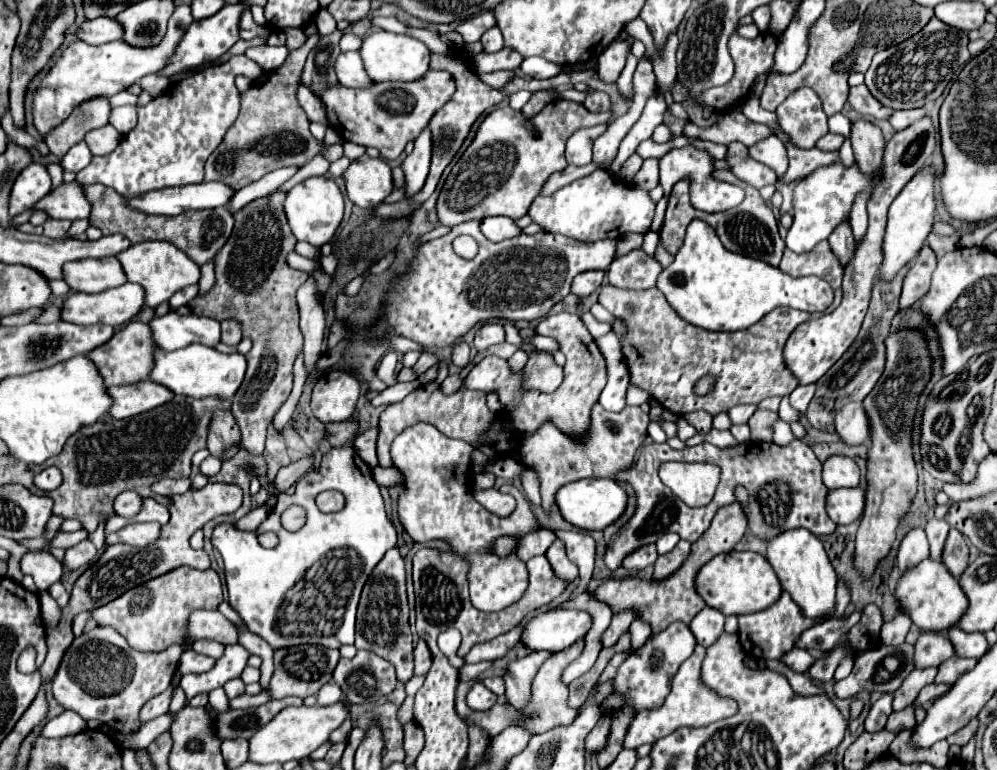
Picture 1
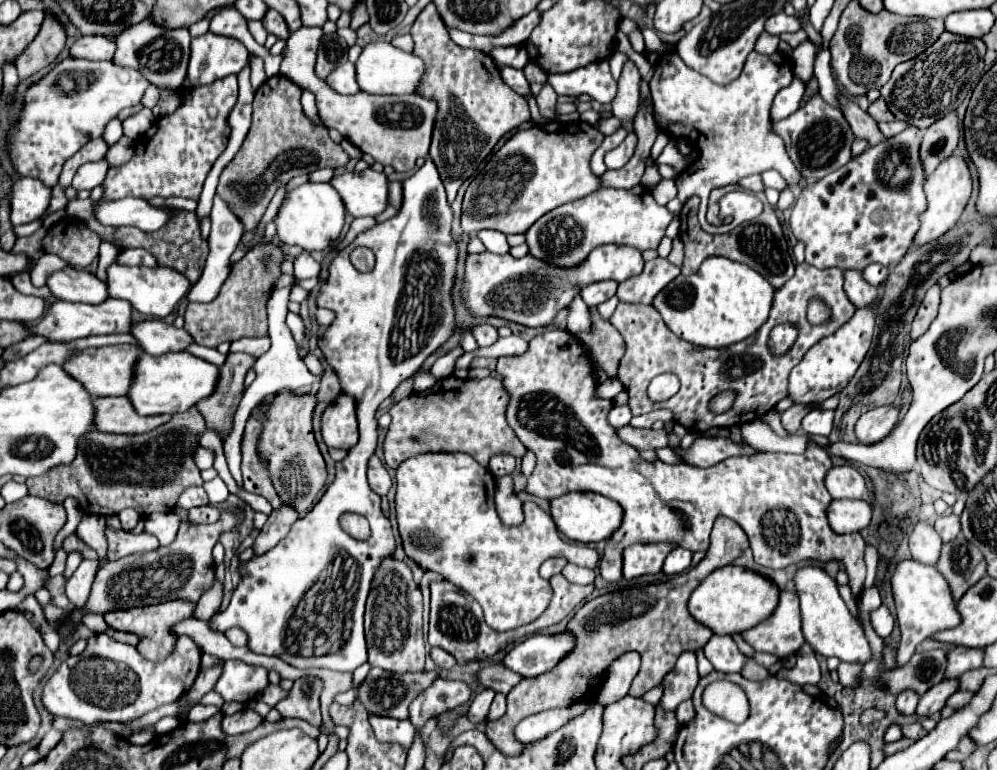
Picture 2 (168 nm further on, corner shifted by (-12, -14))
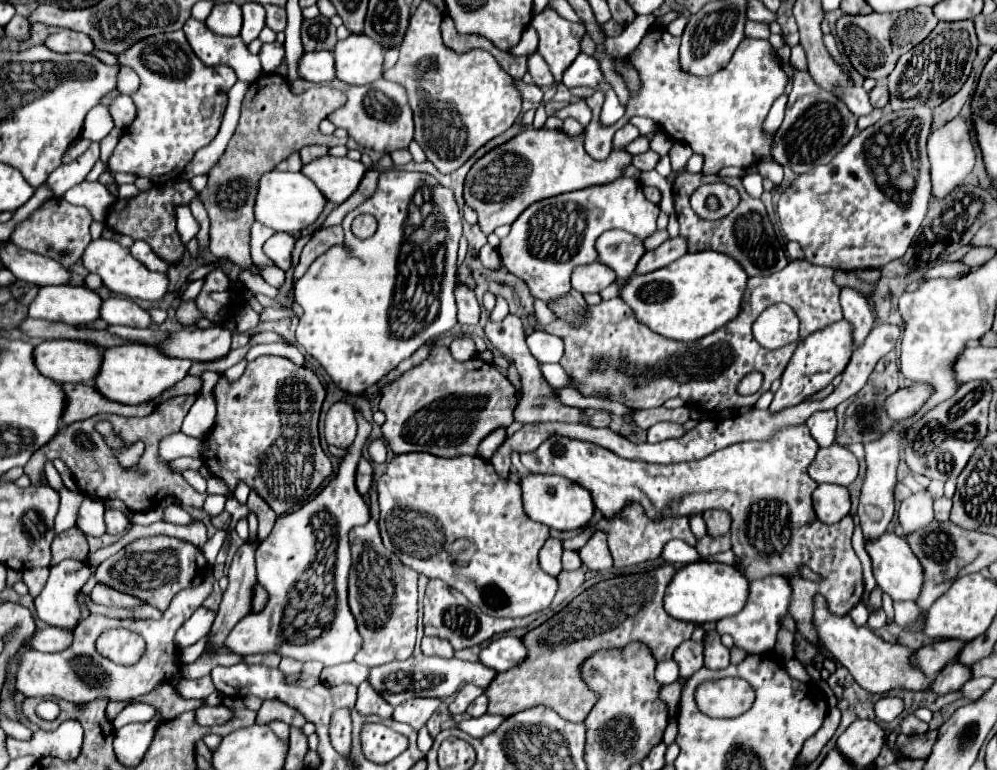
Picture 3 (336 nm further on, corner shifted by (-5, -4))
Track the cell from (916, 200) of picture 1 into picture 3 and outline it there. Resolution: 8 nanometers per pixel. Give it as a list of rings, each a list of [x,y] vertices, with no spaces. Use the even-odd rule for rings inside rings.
[[[956,116],[954,120],[946,122],[942,128],[934,130],[928,138],[928,156],[930,156],[930,164],[932,164],[930,176],[932,176],[934,198],[944,198],[950,190],[962,186],[964,178],[970,174],[970,170],[974,166],[974,160],[976,160],[968,120],[964,120],[962,116]]]

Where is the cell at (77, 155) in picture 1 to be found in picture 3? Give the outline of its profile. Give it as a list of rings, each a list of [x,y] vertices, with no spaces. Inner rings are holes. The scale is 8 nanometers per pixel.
[[[92,142],[88,150],[74,162],[70,164],[60,164],[46,180],[46,186],[50,188],[52,196],[64,196],[66,190],[70,190],[72,186],[84,182],[84,178],[88,176],[88,172],[92,170],[94,162],[100,158],[100,144]]]

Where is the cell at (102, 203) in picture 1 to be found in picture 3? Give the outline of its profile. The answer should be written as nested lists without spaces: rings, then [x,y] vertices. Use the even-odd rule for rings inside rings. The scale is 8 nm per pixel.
[[[174,180],[174,182],[168,182],[166,186],[158,188],[154,186],[150,192],[140,192],[138,196],[134,198],[128,198],[128,200],[116,200],[108,214],[106,214],[106,226],[116,232],[116,234],[128,234],[132,236],[134,240],[144,240],[150,244],[150,248],[160,256],[160,258],[166,258],[166,262],[170,264],[176,264],[180,262],[180,258],[184,256],[186,248],[184,244],[180,242],[180,236],[176,232],[176,214],[174,214],[174,206],[176,204],[190,204],[194,198],[196,198],[196,190],[190,186],[188,180]]]

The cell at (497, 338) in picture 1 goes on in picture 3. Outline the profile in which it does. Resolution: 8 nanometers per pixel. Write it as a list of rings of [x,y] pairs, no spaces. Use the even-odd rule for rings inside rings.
[[[458,284],[454,288],[456,306],[458,306],[458,322],[460,324],[478,324],[480,318],[480,304],[474,296],[474,290],[466,284]]]

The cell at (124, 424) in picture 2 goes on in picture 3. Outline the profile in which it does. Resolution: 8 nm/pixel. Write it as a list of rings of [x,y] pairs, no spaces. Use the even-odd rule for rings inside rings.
[[[66,382],[62,384],[62,390],[66,394],[66,404],[62,412],[62,424],[72,424],[78,420],[92,418],[96,414],[118,414],[118,416],[148,416],[154,410],[152,402],[146,404],[114,404],[112,400],[102,400],[98,392],[94,392],[94,386],[82,384],[82,382]]]

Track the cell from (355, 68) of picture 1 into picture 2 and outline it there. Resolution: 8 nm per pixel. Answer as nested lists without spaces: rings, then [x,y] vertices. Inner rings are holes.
[[[345,62],[337,70],[333,70],[333,74],[329,74],[327,84],[333,90],[341,92],[341,94],[357,94],[357,92],[361,92],[361,88],[357,84],[357,78],[355,78],[355,66],[351,62]]]

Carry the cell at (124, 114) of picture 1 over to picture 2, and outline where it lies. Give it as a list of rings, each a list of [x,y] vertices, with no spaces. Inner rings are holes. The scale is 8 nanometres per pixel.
[[[143,108],[141,112],[129,116],[129,118],[123,122],[125,136],[127,136],[129,140],[137,140],[137,138],[141,138],[141,136],[153,126],[153,122],[155,122],[153,112],[151,112],[149,108]]]

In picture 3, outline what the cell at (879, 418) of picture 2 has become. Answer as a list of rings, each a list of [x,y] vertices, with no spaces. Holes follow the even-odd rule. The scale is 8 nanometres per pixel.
[[[912,384],[908,388],[900,388],[890,398],[886,398],[884,408],[892,420],[902,420],[914,416],[932,394],[934,388],[930,384]]]

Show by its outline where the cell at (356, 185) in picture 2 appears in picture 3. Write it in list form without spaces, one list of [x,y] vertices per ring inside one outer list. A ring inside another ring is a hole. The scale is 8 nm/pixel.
[[[320,156],[300,170],[306,178],[310,178],[322,196],[334,204],[342,204],[360,184],[366,166],[362,162],[354,162],[348,156]]]

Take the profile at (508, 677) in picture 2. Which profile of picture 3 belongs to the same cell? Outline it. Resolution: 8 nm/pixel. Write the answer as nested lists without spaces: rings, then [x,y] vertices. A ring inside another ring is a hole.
[[[414,654],[404,662],[390,662],[378,668],[370,670],[370,684],[380,692],[380,696],[386,696],[386,680],[388,680],[388,704],[398,706],[404,700],[410,698],[448,698],[454,692],[458,692],[464,684],[476,684],[480,688],[488,688],[490,680],[494,680],[498,672],[490,672],[490,668],[482,668],[478,662],[466,662],[458,658],[434,658],[424,654]]]

